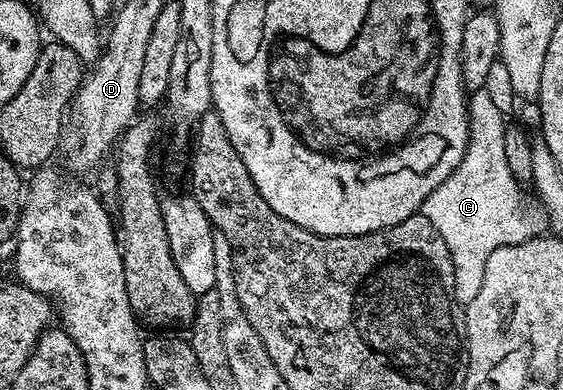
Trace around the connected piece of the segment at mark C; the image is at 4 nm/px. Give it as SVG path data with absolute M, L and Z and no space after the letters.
M474 90L468 96L470 113L470 137L464 150L464 158L456 170L422 204L421 215L432 222L432 226L444 238L444 246L448 246L452 266L455 267L455 298L462 305L468 305L480 292L480 284L484 279L484 266L488 256L494 250L509 244L522 243L530 237L539 237L544 232L544 216L541 211L522 212L522 192L520 181L508 170L508 157L504 155L504 134L508 121L502 117L498 104L489 96L489 91Z

